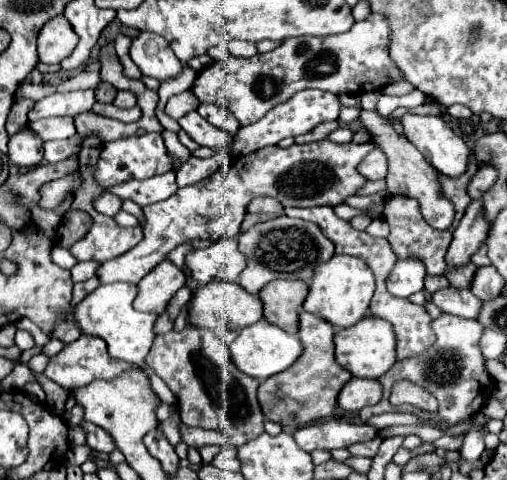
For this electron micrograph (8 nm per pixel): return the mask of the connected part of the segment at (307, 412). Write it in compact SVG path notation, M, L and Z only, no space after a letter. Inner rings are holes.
M301 312L297 334L299 334L299 340L303 342L303 354L297 358L293 366L267 378L257 388L257 398L265 418L291 428L299 428L319 418L331 416L337 406L339 390L351 378L351 374L335 362L335 356L333 356L335 328L329 322L325 322L315 314Z

